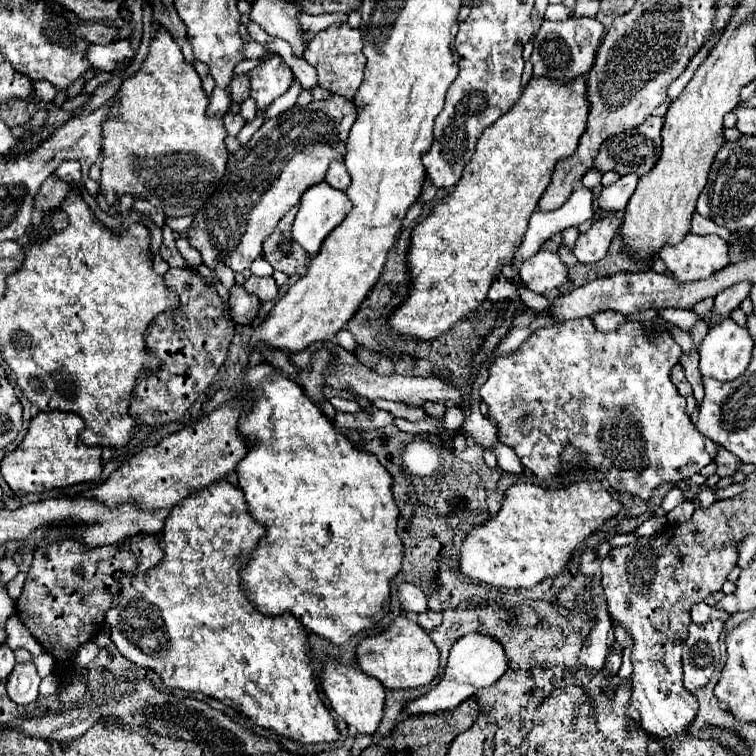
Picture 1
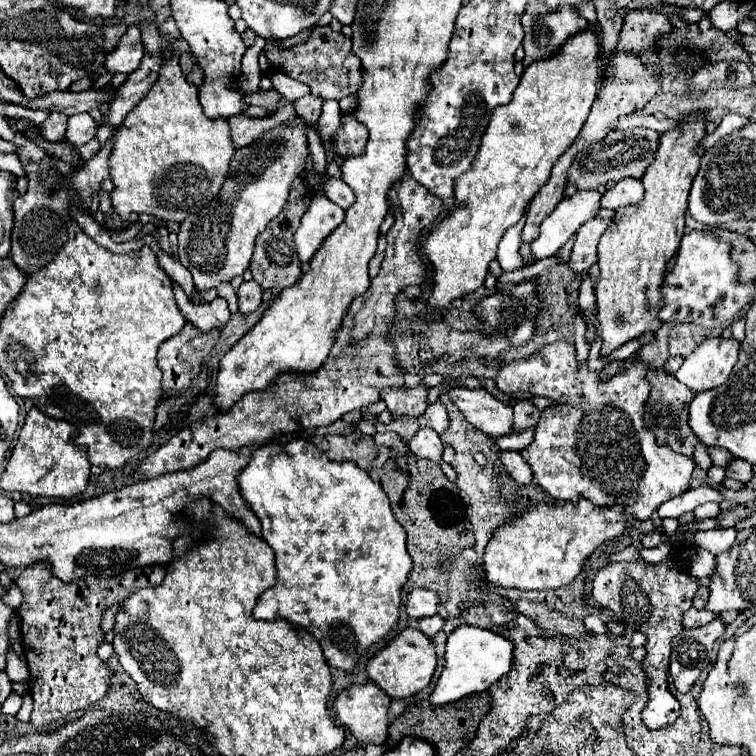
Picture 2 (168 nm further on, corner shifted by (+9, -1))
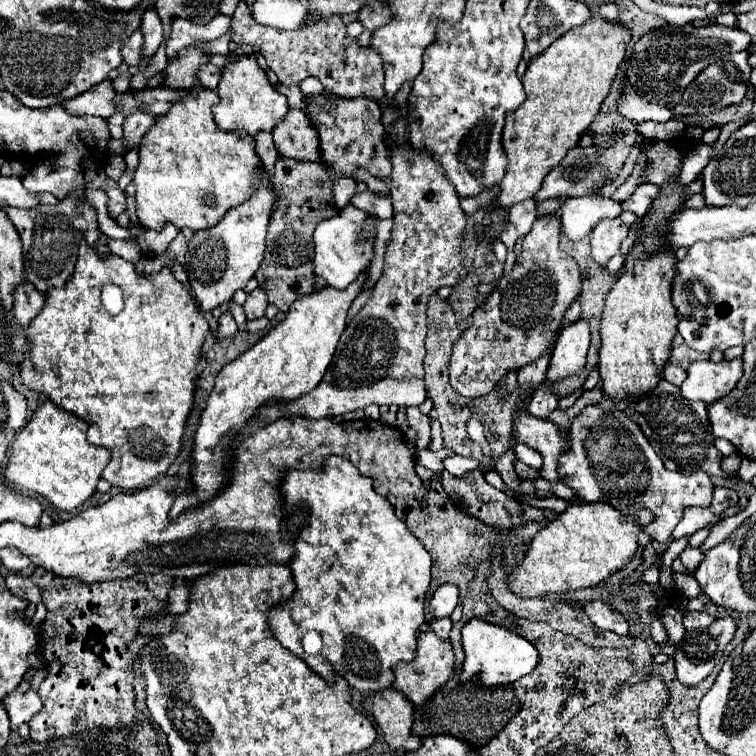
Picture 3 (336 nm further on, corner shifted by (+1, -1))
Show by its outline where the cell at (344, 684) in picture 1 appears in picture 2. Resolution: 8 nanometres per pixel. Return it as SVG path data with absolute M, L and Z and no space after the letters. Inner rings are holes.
M363 683L343 689L333 701L333 711L337 721L361 743L381 745L387 735L389 703L391 697L377 685Z

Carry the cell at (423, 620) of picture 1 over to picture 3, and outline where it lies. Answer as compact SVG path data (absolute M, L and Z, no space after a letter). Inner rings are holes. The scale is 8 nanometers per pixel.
M445 617L445 619L433 619L433 621L431 621L431 629L433 629L441 639L449 639L451 627L453 627L453 623L451 623L449 617Z

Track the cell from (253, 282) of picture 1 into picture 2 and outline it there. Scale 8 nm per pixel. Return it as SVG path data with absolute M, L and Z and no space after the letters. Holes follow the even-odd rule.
M243 281L241 287L237 289L237 297L239 297L239 311L241 313L251 313L261 305L261 287L257 281Z

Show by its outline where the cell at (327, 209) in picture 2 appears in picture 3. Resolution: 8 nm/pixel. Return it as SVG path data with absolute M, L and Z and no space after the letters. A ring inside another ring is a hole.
M353 205L341 209L339 215L325 219L315 229L315 275L323 277L329 287L345 289L361 273L365 273L375 257L375 215L361 211Z

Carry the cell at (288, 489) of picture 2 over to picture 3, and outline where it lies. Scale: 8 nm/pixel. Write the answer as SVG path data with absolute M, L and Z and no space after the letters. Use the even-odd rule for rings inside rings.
M329 457L327 463L323 463L323 467L317 471L289 471L289 475L285 475L285 479L283 479L281 491L283 491L283 501L289 507L293 507L297 503L307 503L309 515L307 515L303 527L297 531L297 537L293 543L295 545L295 557L289 565L293 579L295 579L295 585L297 585L295 595L289 601L283 601L269 611L269 623L271 623L275 637L279 639L279 643L283 647L287 647L297 657L301 657L317 675L327 679L327 683L335 683L337 677L343 677L353 689L369 691L369 693L379 693L379 691L391 687L393 679L395 679L393 667L399 661L413 661L415 659L419 627L425 623L425 597L429 593L429 583L431 583L431 555L425 551L421 541L407 531L405 523L401 519L397 519L393 505L387 499L375 495L371 479L361 475L359 469L343 457Z

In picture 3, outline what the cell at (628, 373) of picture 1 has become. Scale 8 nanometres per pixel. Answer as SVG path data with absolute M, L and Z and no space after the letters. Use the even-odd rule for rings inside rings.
M587 407L581 415L583 417L575 419L567 433L571 451L559 459L559 475L563 475L563 483L577 491L579 499L587 503L603 501L629 515L641 509L653 511L655 521L644 527L644 532L659 543L667 543L671 539L673 529L687 507L711 505L715 487L711 477L703 471L695 471L691 475L667 471L639 425L635 425L625 413Z

